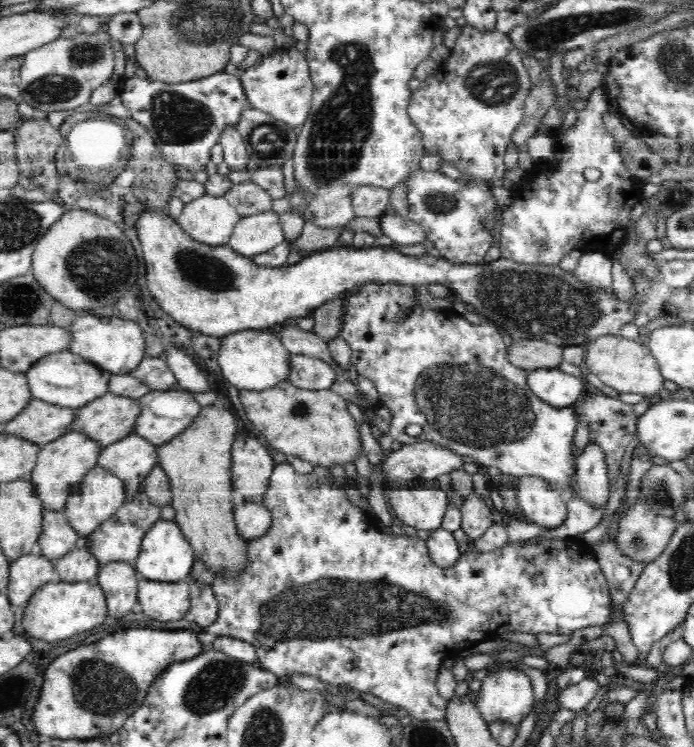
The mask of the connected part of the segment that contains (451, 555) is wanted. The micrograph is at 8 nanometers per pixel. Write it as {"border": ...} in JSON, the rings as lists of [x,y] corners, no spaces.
{"border":[[[440,527],[431,531],[425,540],[432,563],[444,569],[455,567],[463,555],[459,552],[458,542],[452,533]]]}

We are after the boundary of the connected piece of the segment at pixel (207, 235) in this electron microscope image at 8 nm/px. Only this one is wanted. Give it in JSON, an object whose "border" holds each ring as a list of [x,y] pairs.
{"border":[[[204,193],[187,202],[176,221],[194,240],[219,247],[227,244],[240,218],[226,198]]]}

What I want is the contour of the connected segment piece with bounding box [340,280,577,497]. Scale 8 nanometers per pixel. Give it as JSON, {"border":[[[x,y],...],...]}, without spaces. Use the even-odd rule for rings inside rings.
{"border":[[[400,281],[380,282],[364,282],[360,292],[356,296],[350,296],[346,301],[348,310],[346,310],[346,320],[343,320],[343,327],[340,336],[348,343],[352,349],[351,362],[356,366],[358,374],[362,374],[369,378],[375,384],[378,392],[379,403],[384,404],[391,412],[391,422],[389,435],[408,445],[422,440],[435,441],[436,444],[444,445],[450,448],[452,452],[461,454],[462,456],[472,456],[475,462],[487,467],[496,466],[504,474],[512,476],[538,476],[546,479],[556,489],[556,492],[563,493],[566,497],[572,497],[575,492],[571,487],[571,478],[574,474],[575,460],[572,455],[572,439],[576,430],[577,420],[575,417],[574,407],[558,408],[545,403],[540,397],[536,396],[530,390],[527,383],[529,371],[518,368],[508,361],[509,347],[506,346],[502,339],[503,332],[490,321],[485,320],[480,326],[472,326],[468,324],[462,315],[452,316],[452,314],[444,314],[444,312],[436,312],[436,310],[420,310],[418,306],[414,306],[414,288],[412,286],[402,286]],[[410,424],[418,424],[422,427],[422,433],[418,436],[410,436],[406,433],[406,427]]]}

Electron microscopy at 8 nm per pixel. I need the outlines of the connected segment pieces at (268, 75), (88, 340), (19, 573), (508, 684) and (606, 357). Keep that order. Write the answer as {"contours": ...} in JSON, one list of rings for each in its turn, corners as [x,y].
{"contours":[[[[290,43],[286,50],[259,58],[239,76],[247,93],[249,106],[274,116],[290,126],[307,122],[313,104],[314,84],[305,53]]],[[[80,316],[76,324],[68,327],[72,340],[67,350],[111,374],[130,373],[146,358],[146,333],[135,321],[118,317],[100,320],[98,316]]],[[[37,550],[11,562],[8,584],[8,599],[16,606],[25,606],[40,587],[56,581],[52,560],[46,559]]],[[[500,670],[482,680],[482,689],[474,695],[476,708],[484,722],[504,722],[518,730],[534,706],[530,678],[518,670]]],[[[622,335],[599,336],[584,346],[585,359],[582,363],[585,372],[592,372],[606,386],[611,386],[618,393],[632,392],[652,398],[658,390],[664,388],[665,378],[660,372],[658,362],[651,350],[639,340],[630,340]]]]}

